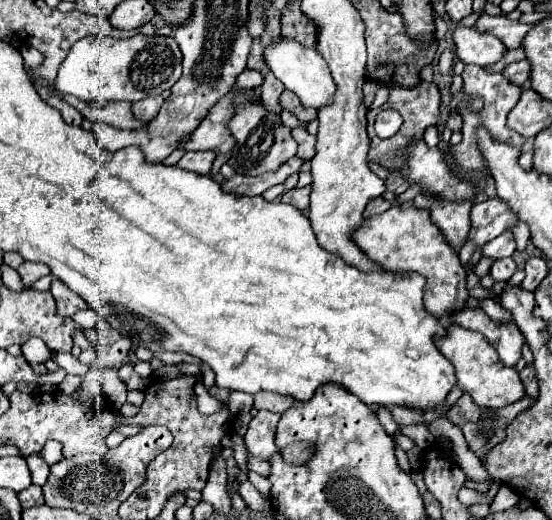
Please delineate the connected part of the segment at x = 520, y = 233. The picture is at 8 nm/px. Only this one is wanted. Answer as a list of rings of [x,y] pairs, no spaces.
[[[519,223],[519,225],[513,225],[511,231],[513,231],[513,235],[515,235],[517,245],[527,245],[527,241],[529,241],[529,237],[531,237],[531,233],[529,233],[529,225]]]

